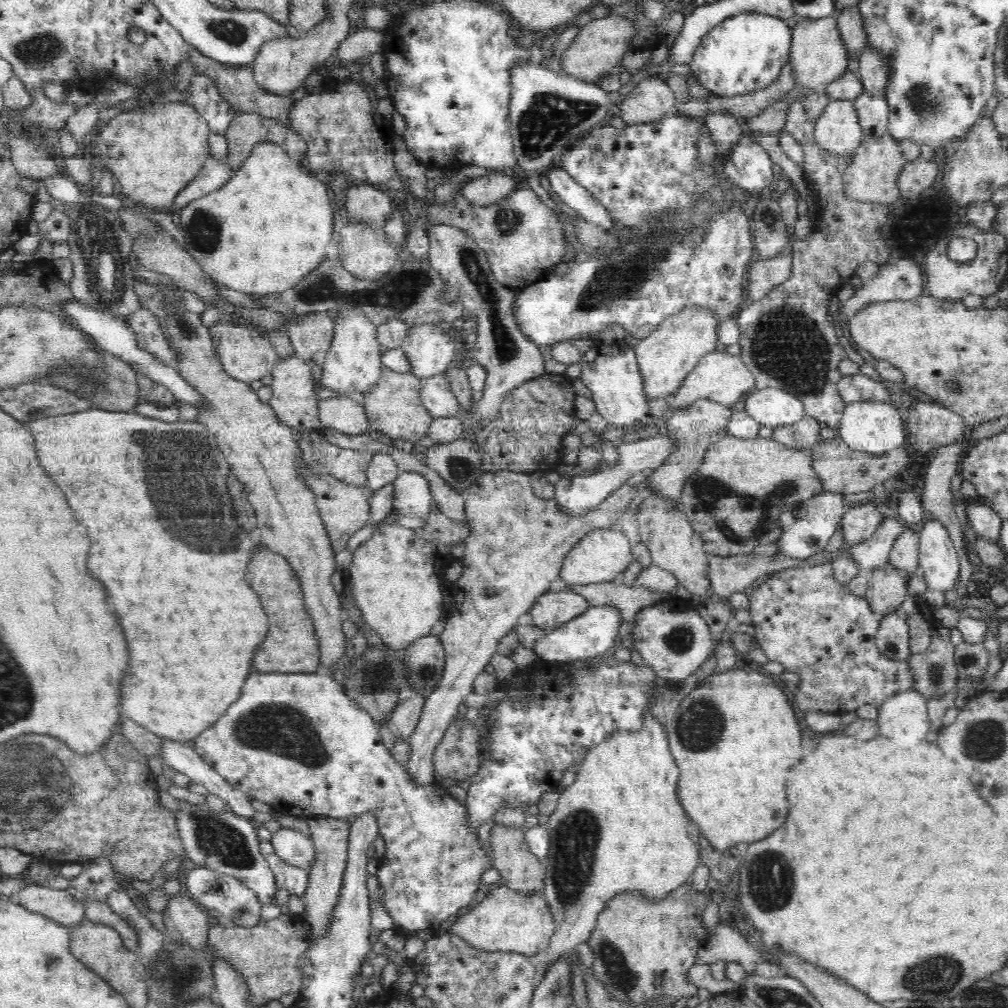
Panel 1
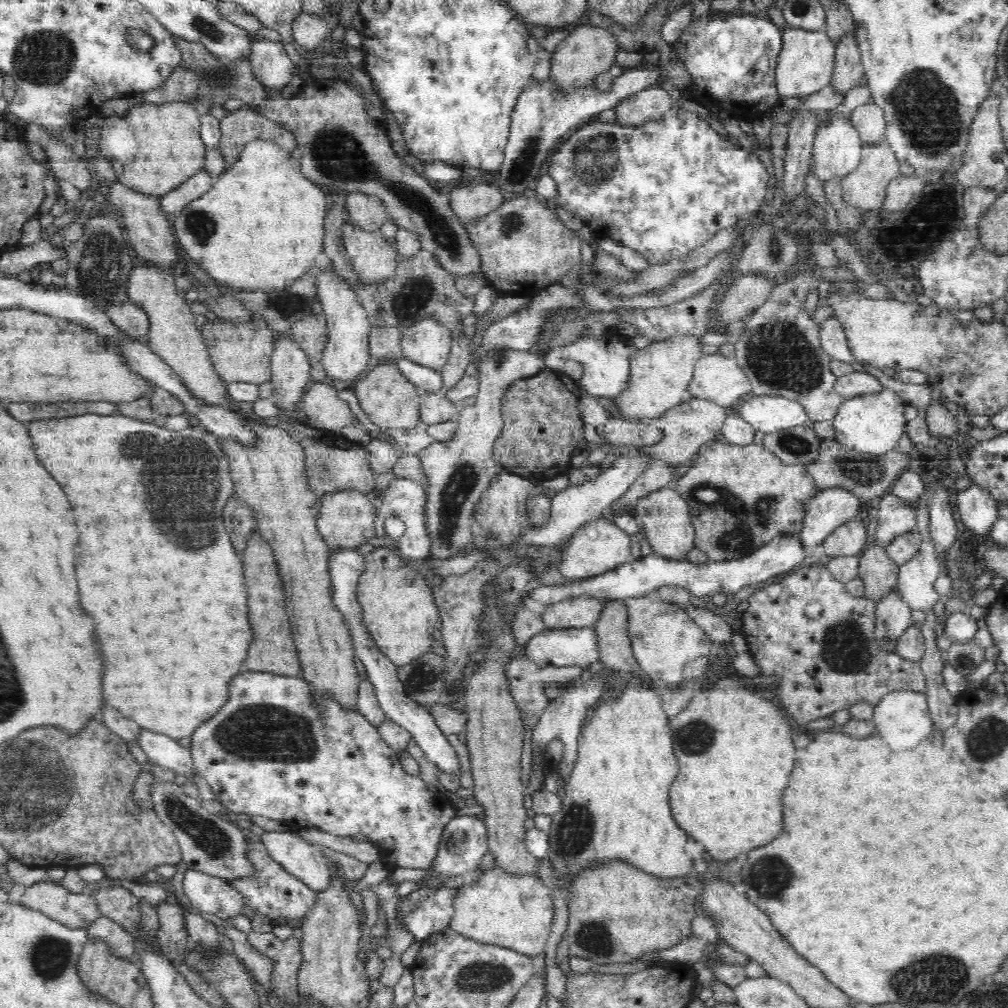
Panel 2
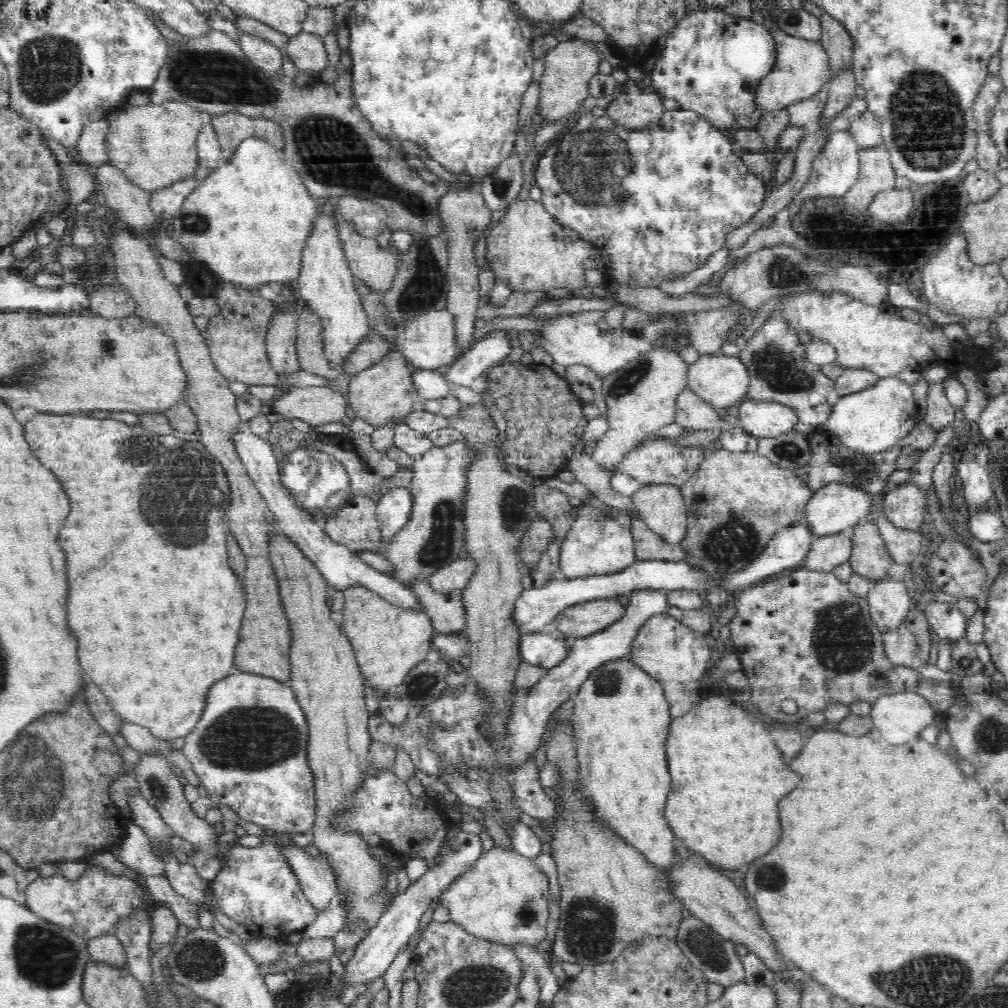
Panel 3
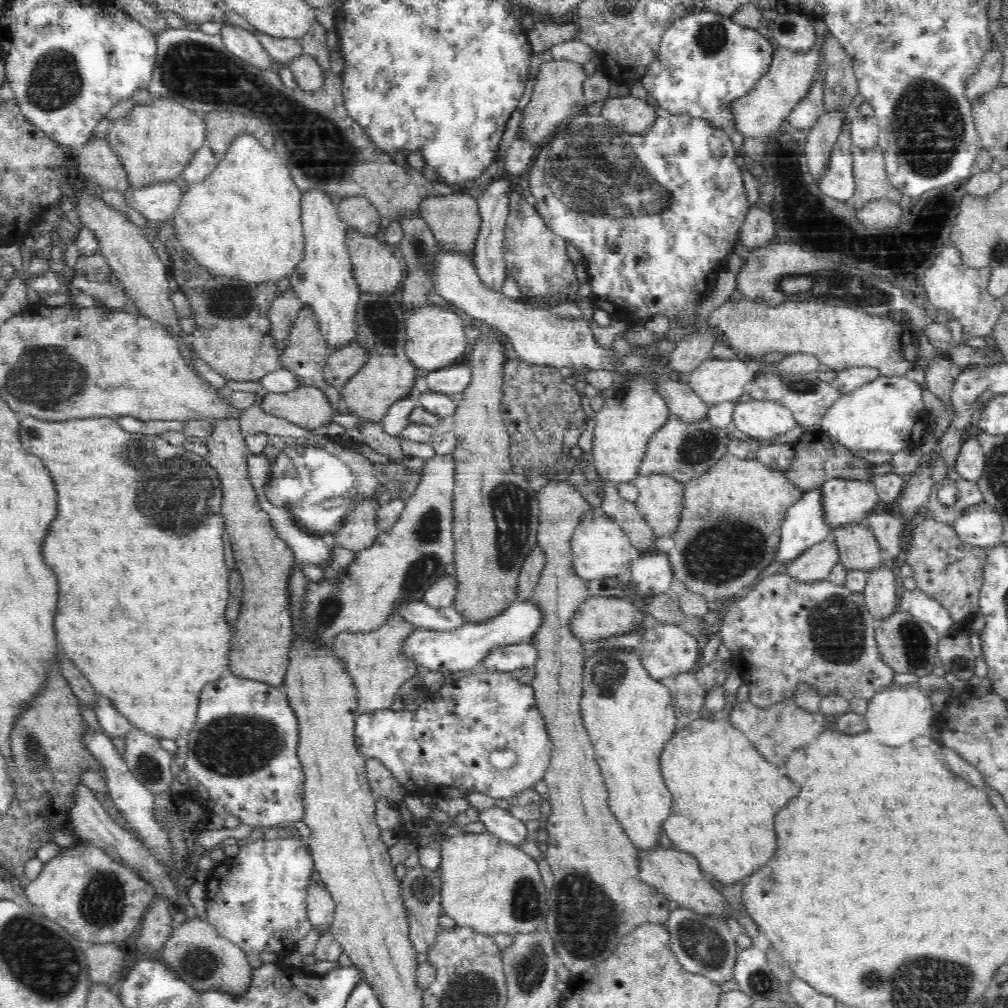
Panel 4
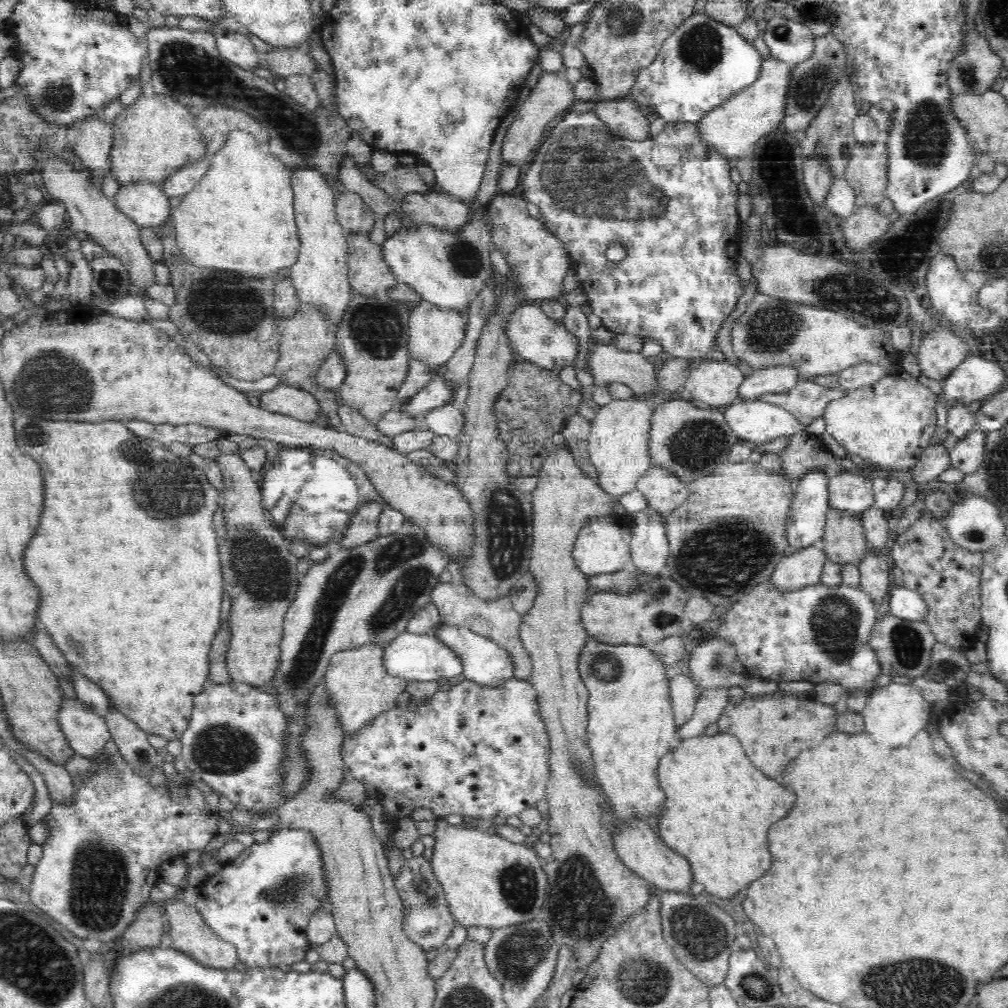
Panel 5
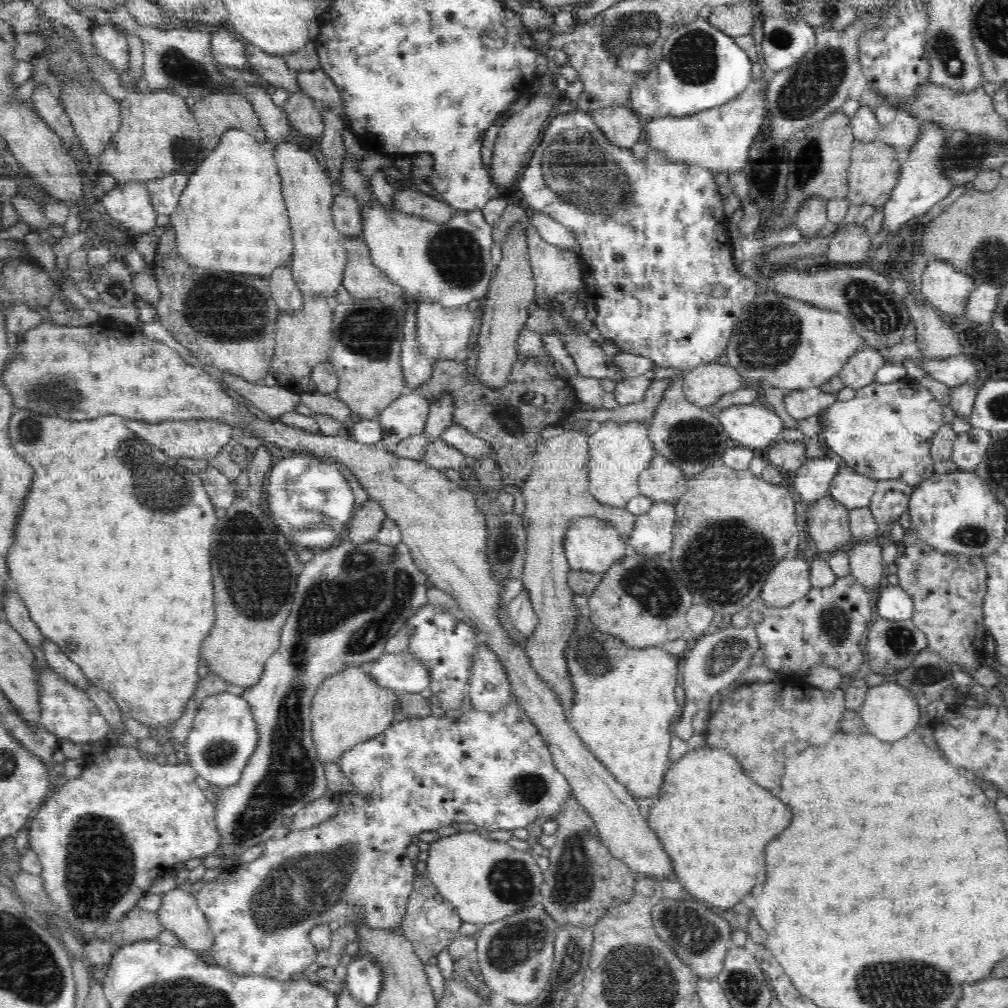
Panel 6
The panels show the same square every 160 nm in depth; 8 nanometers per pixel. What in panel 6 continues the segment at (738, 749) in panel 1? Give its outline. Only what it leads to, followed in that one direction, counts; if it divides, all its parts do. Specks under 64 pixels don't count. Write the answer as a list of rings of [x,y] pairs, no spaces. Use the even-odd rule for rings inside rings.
[[[706,745],[687,751],[672,762],[663,777],[659,796],[649,808],[647,823],[657,834],[665,851],[672,857],[674,880],[682,883],[687,896],[706,902],[709,906],[728,909],[744,900],[752,888],[766,880],[764,848],[786,824],[790,824],[790,810],[768,790],[756,786],[740,761],[725,747]]]

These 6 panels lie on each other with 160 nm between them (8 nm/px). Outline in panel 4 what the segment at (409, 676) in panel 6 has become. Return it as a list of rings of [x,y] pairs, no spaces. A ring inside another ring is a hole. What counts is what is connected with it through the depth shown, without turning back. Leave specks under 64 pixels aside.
[[[518,598],[506,611],[490,619],[488,623],[466,623],[456,631],[440,632],[418,628],[405,644],[404,653],[409,660],[415,660],[419,671],[451,673],[478,669],[490,650],[529,640],[542,626],[542,611],[532,600],[520,601]]]

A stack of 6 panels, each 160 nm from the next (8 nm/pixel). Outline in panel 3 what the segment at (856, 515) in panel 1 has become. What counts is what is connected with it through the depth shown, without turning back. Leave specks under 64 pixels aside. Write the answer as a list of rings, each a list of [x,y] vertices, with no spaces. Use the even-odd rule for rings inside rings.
[[[850,530],[814,538],[801,568],[831,572],[833,568],[849,562],[853,541]]]

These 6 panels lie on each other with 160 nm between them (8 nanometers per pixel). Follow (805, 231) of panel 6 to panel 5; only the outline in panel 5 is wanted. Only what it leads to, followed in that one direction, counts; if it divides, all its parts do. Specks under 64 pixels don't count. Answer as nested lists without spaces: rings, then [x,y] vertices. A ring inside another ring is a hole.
[[[815,157],[803,164],[804,187],[815,204],[824,204],[834,180],[824,159]]]

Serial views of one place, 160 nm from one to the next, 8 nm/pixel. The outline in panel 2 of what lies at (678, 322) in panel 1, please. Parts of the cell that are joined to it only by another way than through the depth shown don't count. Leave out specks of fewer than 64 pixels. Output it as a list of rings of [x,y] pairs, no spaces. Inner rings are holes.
[[[680,333],[666,340],[651,341],[642,349],[636,349],[630,356],[629,386],[618,396],[616,408],[626,420],[649,420],[662,416],[668,409],[687,399],[687,388],[693,379],[693,372],[702,355],[700,336],[694,333]]]

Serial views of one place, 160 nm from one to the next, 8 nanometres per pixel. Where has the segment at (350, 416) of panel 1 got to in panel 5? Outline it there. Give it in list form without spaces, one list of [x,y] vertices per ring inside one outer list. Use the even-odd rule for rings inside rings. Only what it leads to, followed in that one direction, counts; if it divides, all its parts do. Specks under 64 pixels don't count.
[[[278,385],[264,391],[255,401],[259,408],[296,420],[312,423],[320,415],[318,400],[313,393],[288,385]]]

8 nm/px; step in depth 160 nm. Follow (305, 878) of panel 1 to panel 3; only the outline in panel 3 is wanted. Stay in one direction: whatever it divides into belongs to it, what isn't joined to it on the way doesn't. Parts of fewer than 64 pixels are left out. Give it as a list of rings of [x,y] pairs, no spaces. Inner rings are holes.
[[[262,840],[254,847],[236,844],[226,853],[218,876],[211,882],[211,890],[222,914],[244,926],[252,936],[285,943],[292,932],[302,932],[319,912],[302,893],[298,878],[277,841]]]

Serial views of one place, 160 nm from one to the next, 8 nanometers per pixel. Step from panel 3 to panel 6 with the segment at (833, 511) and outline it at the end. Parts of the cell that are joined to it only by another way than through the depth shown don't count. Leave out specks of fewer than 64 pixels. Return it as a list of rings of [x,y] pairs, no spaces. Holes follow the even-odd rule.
[[[842,465],[832,479],[828,492],[847,509],[857,509],[869,506],[876,488],[877,480]]]

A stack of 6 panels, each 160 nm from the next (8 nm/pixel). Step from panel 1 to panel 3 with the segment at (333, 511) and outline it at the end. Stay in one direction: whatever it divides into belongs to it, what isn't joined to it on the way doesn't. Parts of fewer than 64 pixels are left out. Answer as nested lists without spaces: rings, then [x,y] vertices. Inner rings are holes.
[[[367,494],[350,496],[340,508],[328,514],[323,530],[334,542],[350,550],[376,551],[382,546],[382,533],[375,513],[376,507],[377,503]]]

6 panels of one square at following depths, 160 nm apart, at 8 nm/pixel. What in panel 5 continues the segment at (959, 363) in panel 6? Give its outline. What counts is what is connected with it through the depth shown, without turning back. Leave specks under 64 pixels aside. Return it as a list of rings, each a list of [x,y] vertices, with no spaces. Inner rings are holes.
[[[970,354],[940,384],[949,400],[977,406],[1001,389],[1006,374],[1003,364]]]

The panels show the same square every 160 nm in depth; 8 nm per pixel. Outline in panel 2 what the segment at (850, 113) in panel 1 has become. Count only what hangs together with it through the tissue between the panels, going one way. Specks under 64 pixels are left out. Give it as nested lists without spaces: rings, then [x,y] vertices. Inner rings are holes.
[[[833,119],[826,127],[818,128],[813,142],[812,162],[817,166],[812,174],[822,185],[832,178],[844,179],[848,172],[858,169],[863,143],[851,120]]]

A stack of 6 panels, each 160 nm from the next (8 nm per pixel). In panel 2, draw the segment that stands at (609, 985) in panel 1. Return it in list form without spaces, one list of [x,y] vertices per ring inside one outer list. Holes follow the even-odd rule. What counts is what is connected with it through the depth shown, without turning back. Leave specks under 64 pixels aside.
[[[612,862],[608,866],[598,866],[598,868],[590,868],[590,870],[584,870],[585,874],[572,886],[572,900],[570,900],[570,908],[568,911],[568,925],[564,934],[564,939],[568,942],[568,952],[570,956],[579,956],[580,958],[586,958],[586,960],[592,960],[596,964],[628,964],[628,962],[634,962],[640,954],[644,952],[662,952],[673,947],[675,944],[680,944],[686,938],[689,938],[692,933],[691,922],[692,919],[698,916],[698,906],[696,905],[700,901],[700,894],[703,888],[702,879],[695,874],[689,874],[682,877],[675,877],[672,880],[656,879],[654,876],[647,875],[646,872],[640,872],[635,870],[634,867],[629,866],[626,862]]]

